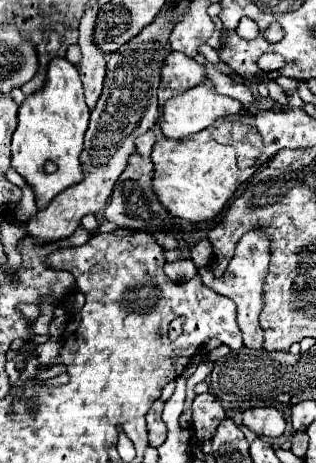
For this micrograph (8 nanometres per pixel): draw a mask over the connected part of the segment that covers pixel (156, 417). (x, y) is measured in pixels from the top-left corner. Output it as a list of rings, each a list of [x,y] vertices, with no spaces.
[[[158,399],[154,401],[154,405],[150,407],[146,421],[148,421],[148,443],[152,447],[160,447],[166,441],[166,423],[162,421],[162,409],[164,409],[164,401]]]

